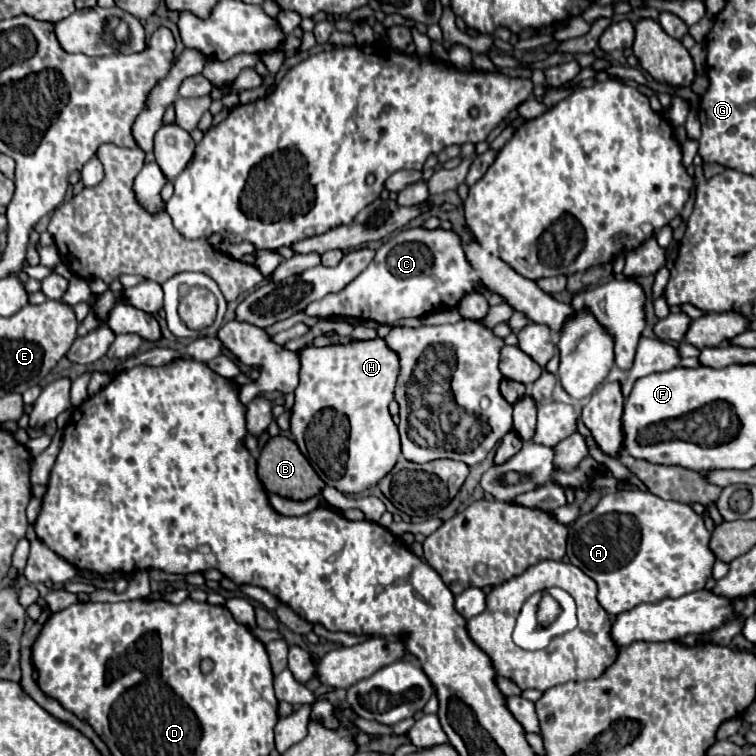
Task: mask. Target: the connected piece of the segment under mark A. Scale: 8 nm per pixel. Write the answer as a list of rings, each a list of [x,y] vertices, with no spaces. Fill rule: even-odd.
[[[638,488],[606,494],[592,512],[578,516],[568,526],[568,530],[568,560],[598,584],[598,602],[612,616],[628,612],[642,602],[680,598],[688,592],[704,588],[716,562],[716,554],[710,548],[712,534],[706,530],[704,518],[700,514],[696,514],[686,504],[660,500],[654,494],[642,492]]]

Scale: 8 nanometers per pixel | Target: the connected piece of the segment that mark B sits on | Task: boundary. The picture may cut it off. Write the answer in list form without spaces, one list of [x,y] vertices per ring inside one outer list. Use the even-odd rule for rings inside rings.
[[[284,436],[270,438],[268,444],[262,448],[262,454],[258,458],[258,478],[266,492],[278,494],[288,500],[298,500],[298,502],[318,496],[324,488],[324,482],[308,464],[308,460],[302,456],[302,452],[296,448],[296,444]]]

